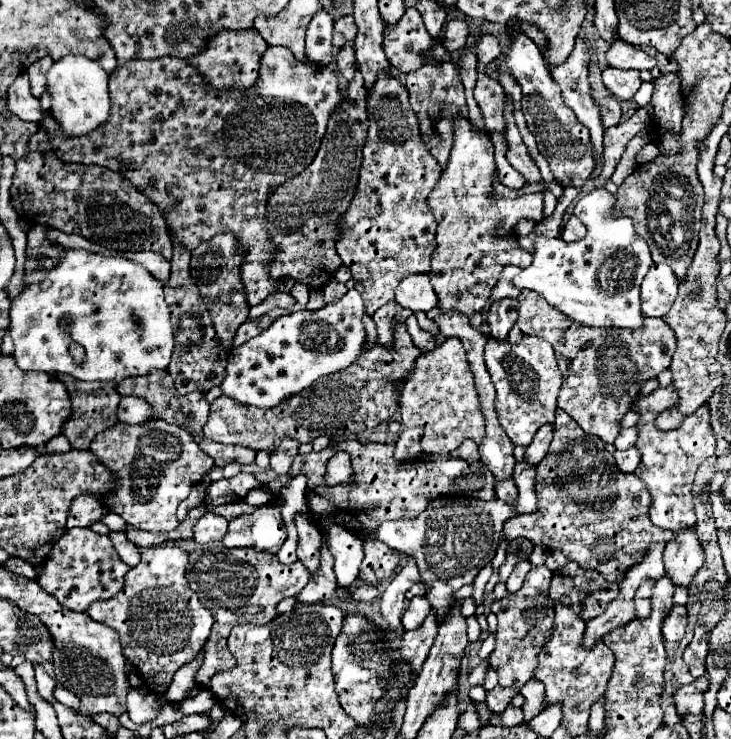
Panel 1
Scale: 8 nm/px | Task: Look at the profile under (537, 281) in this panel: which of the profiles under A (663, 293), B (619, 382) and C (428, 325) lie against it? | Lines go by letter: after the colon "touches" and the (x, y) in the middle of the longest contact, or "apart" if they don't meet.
A: touches (639, 289)
B: touches (576, 320)
C: apart

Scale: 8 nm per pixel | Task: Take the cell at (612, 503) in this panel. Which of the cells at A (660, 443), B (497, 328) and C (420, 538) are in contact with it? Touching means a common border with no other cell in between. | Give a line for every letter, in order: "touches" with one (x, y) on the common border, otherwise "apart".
A: touches (649, 504)
B: apart
C: touches (524, 512)

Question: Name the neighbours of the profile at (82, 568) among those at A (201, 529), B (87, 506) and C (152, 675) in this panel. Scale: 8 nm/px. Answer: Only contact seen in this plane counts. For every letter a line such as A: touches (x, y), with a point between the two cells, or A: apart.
A: apart
B: touches (78, 526)
C: touches (112, 596)

